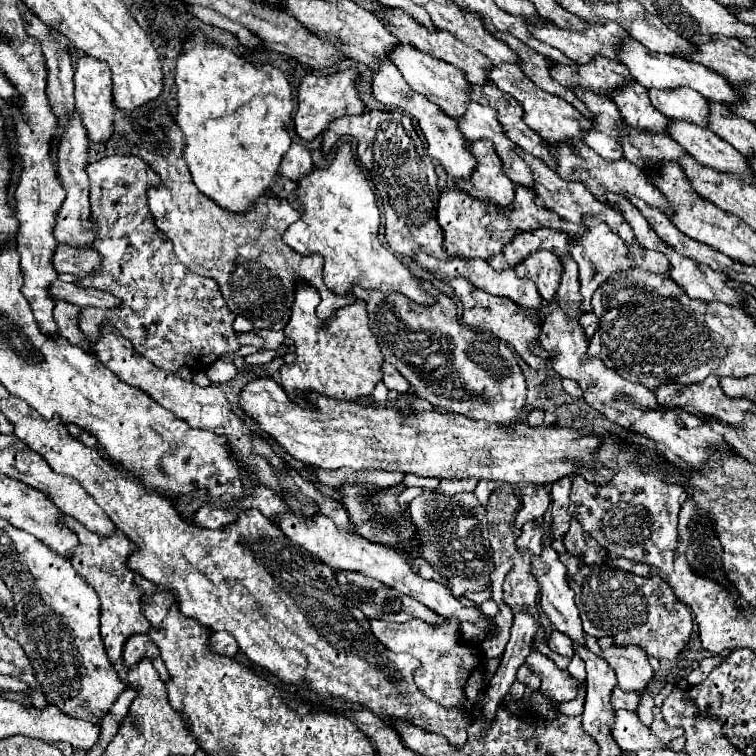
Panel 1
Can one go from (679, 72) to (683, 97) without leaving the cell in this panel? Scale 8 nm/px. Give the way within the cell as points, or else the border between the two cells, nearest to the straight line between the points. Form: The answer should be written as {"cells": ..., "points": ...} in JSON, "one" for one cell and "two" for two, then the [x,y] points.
{"cells":"two","points":[[648,90],[652,88],[677,90],[679,87],[690,87],[692,90],[698,91],[710,102]]}

